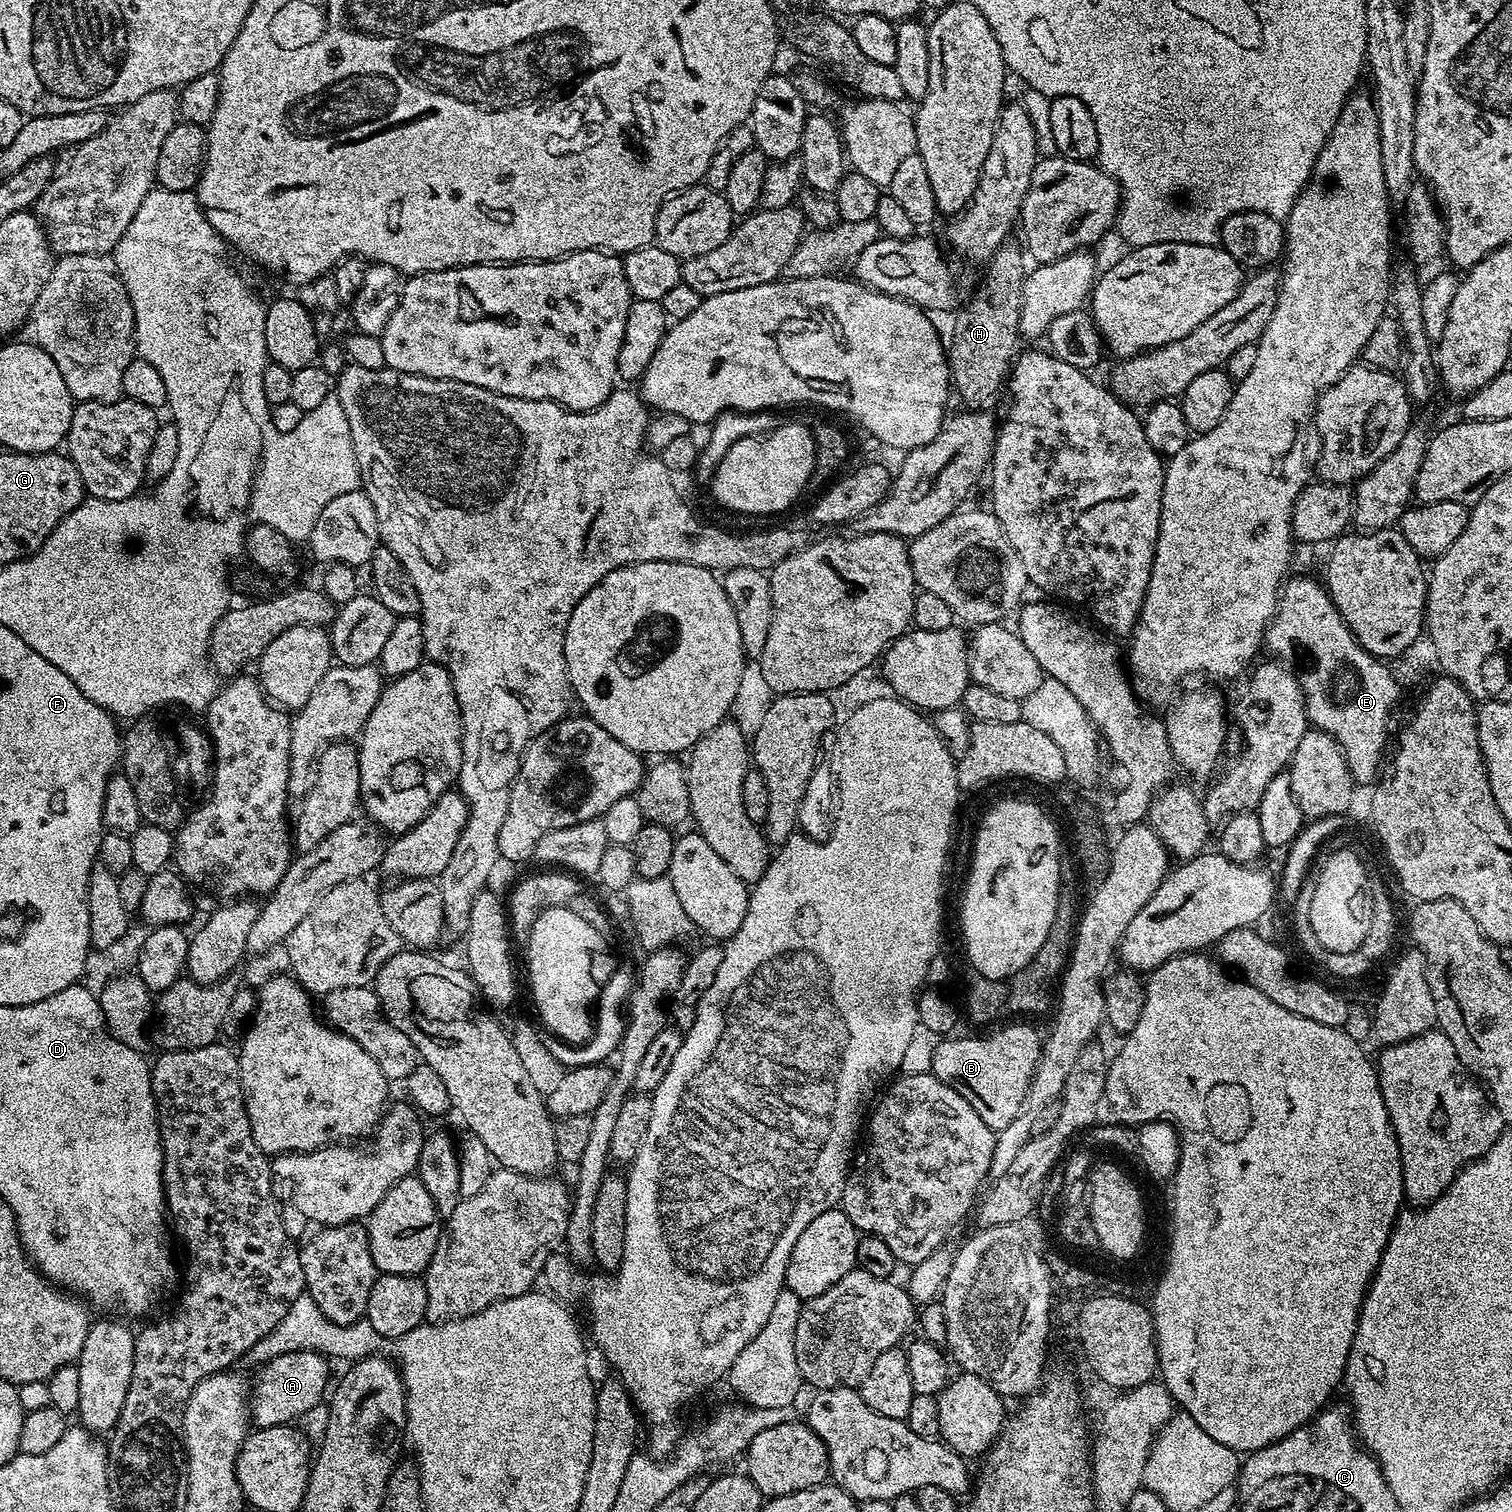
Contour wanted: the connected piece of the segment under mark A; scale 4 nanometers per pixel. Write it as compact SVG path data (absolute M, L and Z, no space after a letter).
M287 1352L275 1356L259 1369L260 1377L250 1388L250 1420L256 1428L269 1428L279 1424L291 1425L299 1416L312 1412L320 1399L329 1391L329 1357L318 1352Z

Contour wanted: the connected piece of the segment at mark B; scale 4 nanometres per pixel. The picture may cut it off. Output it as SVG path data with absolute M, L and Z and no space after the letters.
M1024 1022L1009 1023L1012 1024L1009 1028L997 1027L992 1030L997 1032L989 1036L964 1036L961 1040L944 1038L932 1052L932 1075L958 1090L958 1094L974 1106L978 1118L982 1118L995 1133L1014 1122L1014 1114L1018 1114L1018 1106L1022 1106L1022 1098L1026 1098L1026 1090L1040 1061L1041 1033L1020 1023Z

